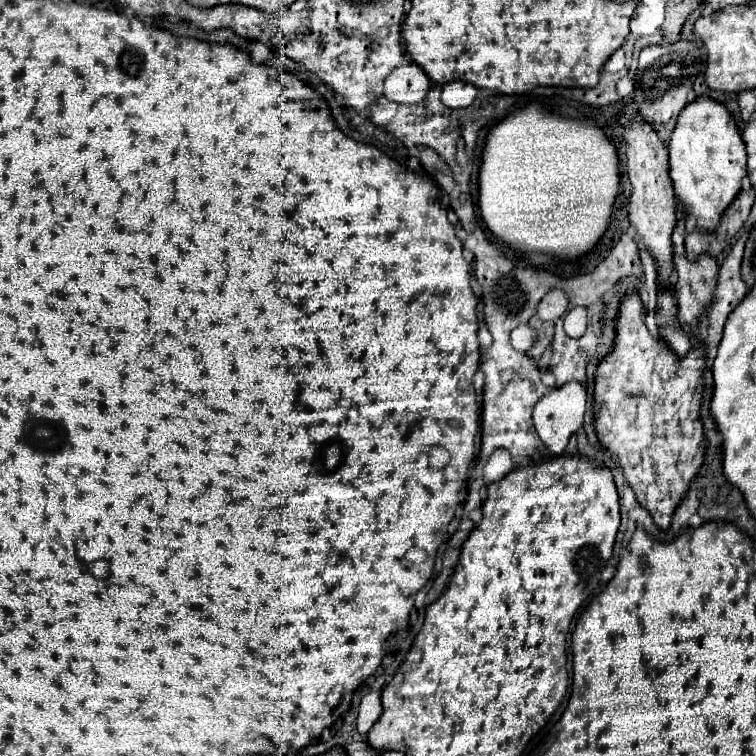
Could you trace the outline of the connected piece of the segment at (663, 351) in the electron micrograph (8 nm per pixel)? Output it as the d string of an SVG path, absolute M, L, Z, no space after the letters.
M630 289L624 297L616 319L616 347L606 355L596 371L594 387L594 413L596 413L596 433L604 447L620 461L626 481L636 493L638 503L652 515L660 529L668 529L676 507L684 501L690 481L698 473L704 453L702 453L702 423L698 419L700 399L702 399L702 371L704 371L704 349L692 349L684 359L678 359L670 347L652 337L644 323L644 307L638 299L636 289Z

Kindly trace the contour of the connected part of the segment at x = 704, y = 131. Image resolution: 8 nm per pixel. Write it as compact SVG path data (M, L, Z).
M698 97L678 115L668 141L670 179L676 201L684 205L688 217L696 219L698 231L714 231L722 213L732 203L746 177L746 145L730 113L710 97Z

